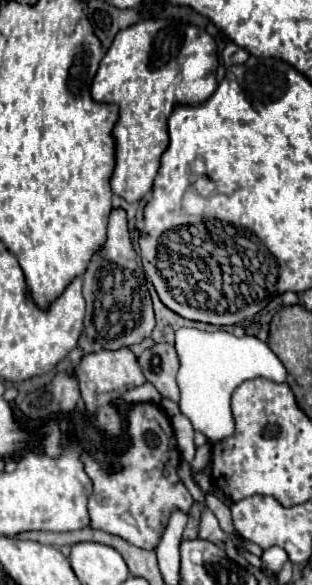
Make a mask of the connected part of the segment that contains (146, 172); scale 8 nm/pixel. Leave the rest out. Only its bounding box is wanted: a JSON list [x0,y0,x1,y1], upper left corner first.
[92,20,216,202]

